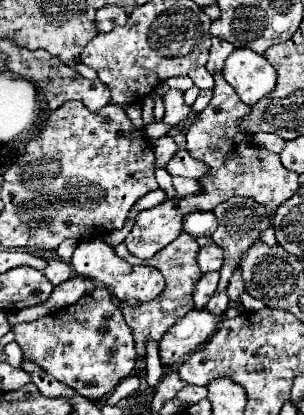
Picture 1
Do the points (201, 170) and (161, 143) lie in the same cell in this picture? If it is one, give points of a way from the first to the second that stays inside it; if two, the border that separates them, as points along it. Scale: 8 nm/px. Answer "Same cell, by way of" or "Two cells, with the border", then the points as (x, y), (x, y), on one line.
Two cells, with the border (166, 169), (168, 162), (171, 162), (172, 158), (175, 158), (175, 155), (178, 153), (179, 149)

